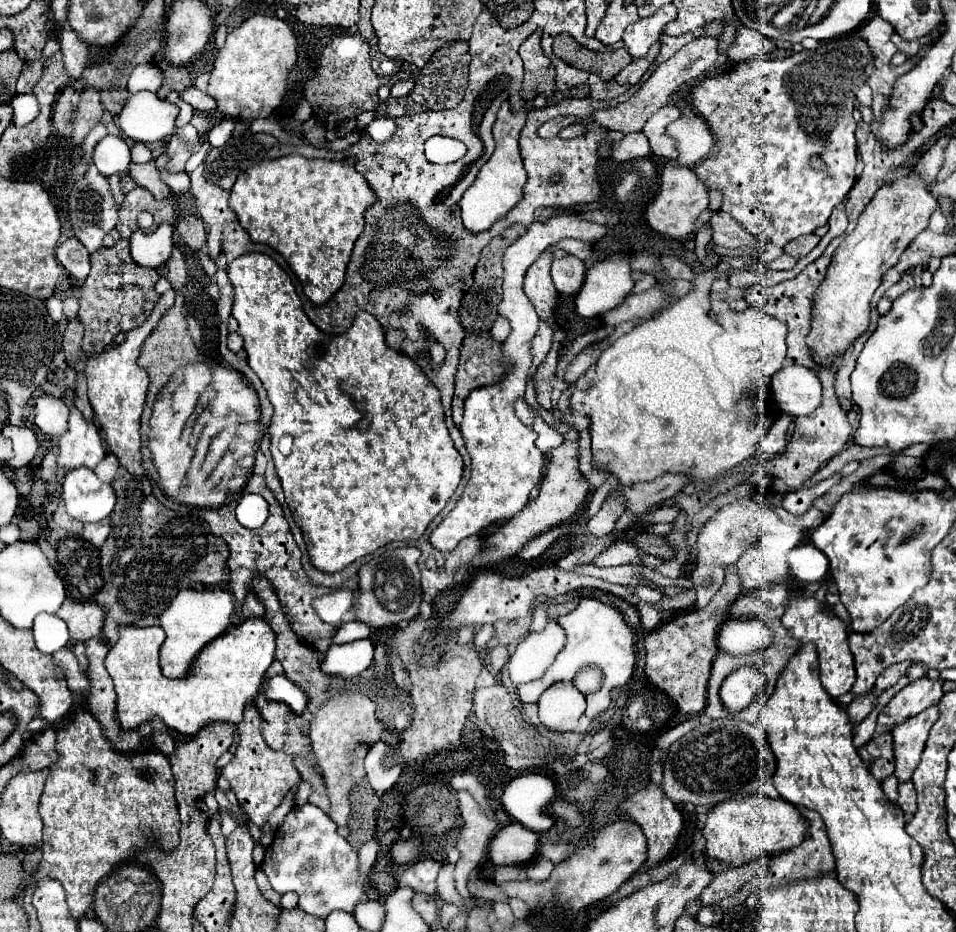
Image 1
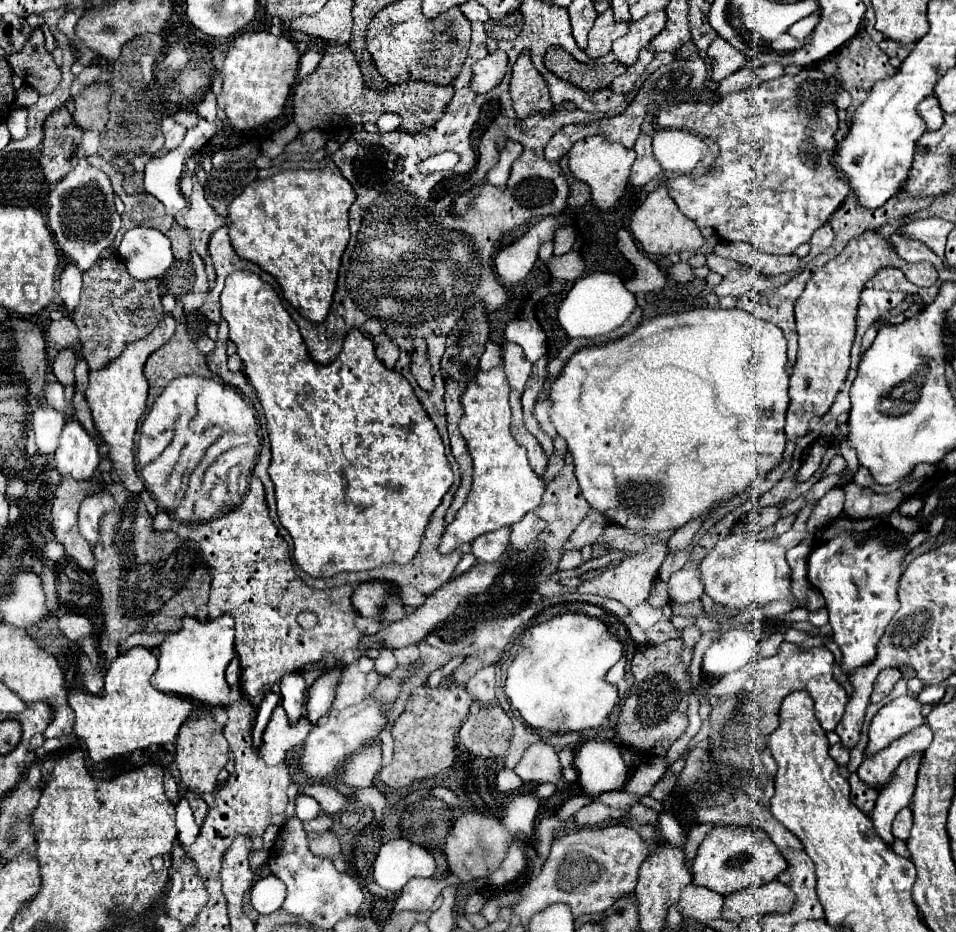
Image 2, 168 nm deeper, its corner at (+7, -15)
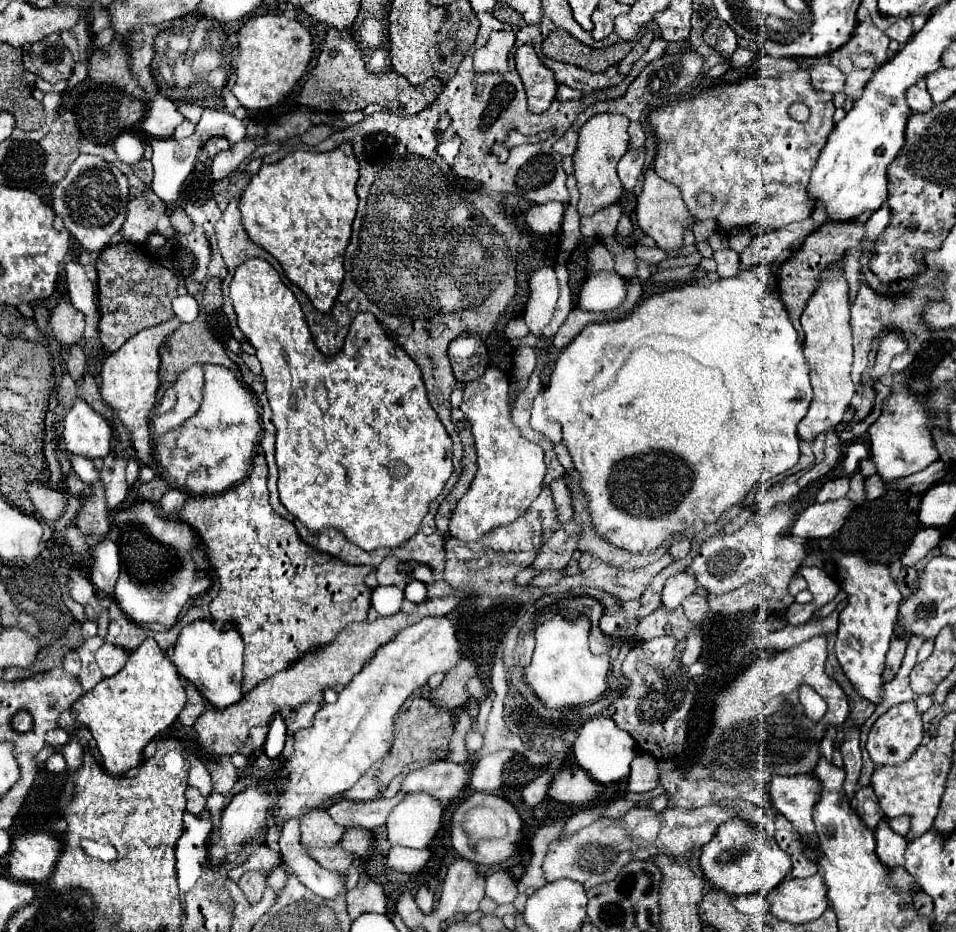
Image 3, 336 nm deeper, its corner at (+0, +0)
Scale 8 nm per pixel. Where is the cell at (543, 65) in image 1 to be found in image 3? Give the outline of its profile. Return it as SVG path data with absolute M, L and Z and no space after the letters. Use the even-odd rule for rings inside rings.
M531 43L521 45L517 49L515 63L517 63L517 71L521 75L521 81L525 85L529 111L531 113L547 111L551 101L557 95L557 81L553 77L553 71L541 63L541 59L537 57Z

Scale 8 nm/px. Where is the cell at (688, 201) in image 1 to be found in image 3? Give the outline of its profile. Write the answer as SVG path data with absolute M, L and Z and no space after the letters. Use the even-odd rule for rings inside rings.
M649 169L645 173L643 193L637 197L637 223L639 223L639 227L649 237L653 237L661 249L665 249L669 255L675 255L679 251L679 247L683 245L683 237L685 237L685 229L687 229L685 221L695 221L695 217L689 213L687 205L683 203L681 191L673 183L667 183L665 179L661 179L653 169Z

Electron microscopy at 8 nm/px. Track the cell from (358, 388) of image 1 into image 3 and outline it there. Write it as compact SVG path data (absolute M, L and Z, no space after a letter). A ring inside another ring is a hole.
M247 259L243 265L239 265L235 269L235 275L231 279L229 285L229 295L231 295L231 303L233 309L237 313L237 323L239 329L243 331L243 335L247 337L247 341L255 347L255 355L261 363L263 369L263 377L265 377L265 385L267 385L267 397L269 397L269 405L273 409L273 423L277 429L277 467L279 467L279 497L281 503L285 505L285 509L295 515L311 533L323 533L327 529L337 529L341 531L353 545L361 547L363 551L375 551L381 547L401 547L403 543L407 543L421 525L421 519L427 515L429 511L429 503L433 499L439 497L439 493L443 491L447 477L451 477L453 473L453 453L451 453L451 437L447 435L443 423L439 421L439 415L435 413L435 409L431 407L429 399L427 399L427 391L425 391L425 383L421 379L421 371L417 369L415 361L395 343L387 337L387 333L383 331L383 327L377 323L377 319L371 313L357 313L351 329L349 329L349 337L345 341L345 347L341 353L325 357L323 353L319 353L319 349L313 343L313 337L309 333L305 315L301 311L299 301L295 299L293 291L281 281L279 273L265 261L265 259Z

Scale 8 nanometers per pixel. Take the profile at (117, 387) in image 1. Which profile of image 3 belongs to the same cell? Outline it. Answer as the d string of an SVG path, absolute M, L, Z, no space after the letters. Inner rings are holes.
M171 317L165 323L159 323L155 327L147 327L143 331L139 331L135 337L125 341L125 345L119 351L109 353L105 357L103 369L101 369L101 397L117 413L117 419L123 423L123 427L127 425L137 459L145 465L153 463L147 415L155 405L155 395L157 395L157 387L159 387L159 345L179 325L181 325L181 319Z

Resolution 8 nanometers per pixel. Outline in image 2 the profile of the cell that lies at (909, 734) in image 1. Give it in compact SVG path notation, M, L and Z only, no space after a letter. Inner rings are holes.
M912 756L898 766L896 776L890 780L886 790L880 792L876 808L870 814L872 824L876 828L876 834L886 844L892 844L892 840L894 840L890 828L892 828L892 820L894 820L896 812L900 808L906 808L912 800L912 794L916 790L916 774L920 768L918 764L920 764L920 760L916 756Z

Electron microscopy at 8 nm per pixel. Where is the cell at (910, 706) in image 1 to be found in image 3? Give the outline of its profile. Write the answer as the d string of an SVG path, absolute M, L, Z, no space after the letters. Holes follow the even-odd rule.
M907 701L907 703L893 705L887 713L883 713L875 721L875 725L869 731L867 751L877 767L879 765L899 765L907 757L911 757L911 753L921 741L923 741L923 715L919 713L915 701Z

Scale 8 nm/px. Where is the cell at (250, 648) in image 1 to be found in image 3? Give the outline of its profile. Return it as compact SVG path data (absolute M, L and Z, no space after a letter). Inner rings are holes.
M147 637L135 651L127 655L127 663L117 675L99 681L91 693L83 693L71 709L77 725L85 725L91 731L97 749L103 755L105 769L111 775L123 775L141 763L139 757L143 747L159 731L165 731L179 717L183 707L185 687L179 673L157 641Z

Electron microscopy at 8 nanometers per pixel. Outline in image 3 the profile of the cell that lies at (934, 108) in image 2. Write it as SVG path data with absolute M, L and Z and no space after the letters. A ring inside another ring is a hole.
M917 81L911 89L907 89L907 103L911 105L911 109L915 109L919 113L931 111L931 107L935 103L933 103L929 91L927 91L927 83L925 81Z

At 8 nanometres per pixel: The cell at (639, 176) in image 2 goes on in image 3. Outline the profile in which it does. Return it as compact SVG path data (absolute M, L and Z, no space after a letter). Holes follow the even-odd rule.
M645 147L629 149L625 153L625 157L619 161L617 173L619 173L619 179L621 179L621 183L627 191L633 191L633 187L637 185L637 177L643 171L643 165L645 165L645 155L647 155Z

